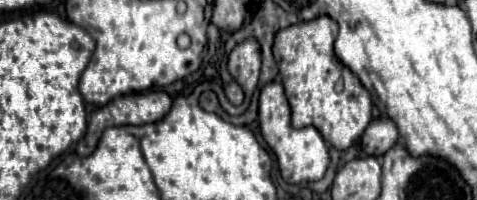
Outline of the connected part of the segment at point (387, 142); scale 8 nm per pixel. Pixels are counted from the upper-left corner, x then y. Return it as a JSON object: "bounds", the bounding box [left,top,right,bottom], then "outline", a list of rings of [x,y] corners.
{"bounds":[361,118,397,156],"outline":[[[379,118],[373,120],[365,130],[361,138],[361,148],[367,156],[383,156],[389,148],[397,144],[397,138],[397,126],[387,118]]]}

